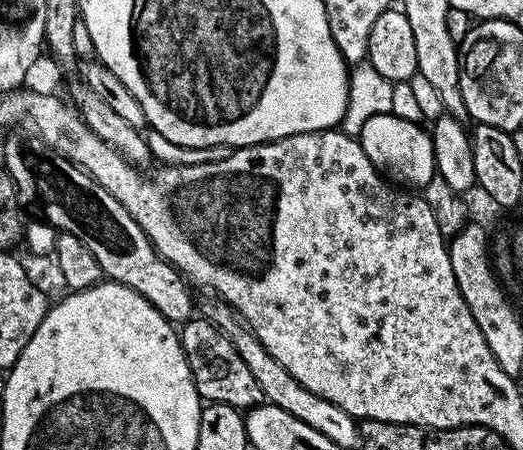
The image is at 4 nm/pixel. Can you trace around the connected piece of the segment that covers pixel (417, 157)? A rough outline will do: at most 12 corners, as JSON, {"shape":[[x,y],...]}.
{"shape":[[374,115],[360,141],[391,183],[423,188],[436,175],[425,125]]}

